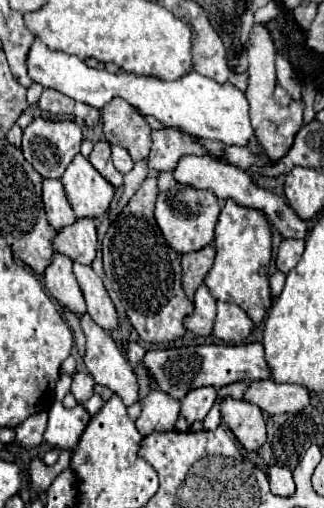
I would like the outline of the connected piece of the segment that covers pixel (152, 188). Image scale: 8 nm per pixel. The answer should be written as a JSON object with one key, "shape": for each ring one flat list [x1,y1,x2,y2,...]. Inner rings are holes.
{"shape":[[149,173,143,185,117,215,123,219,115,219,101,241,105,275,119,293,129,323,147,343,165,343,183,337,183,317,193,311,193,303,181,287,181,257,167,245,153,217,157,195,157,173]]}

